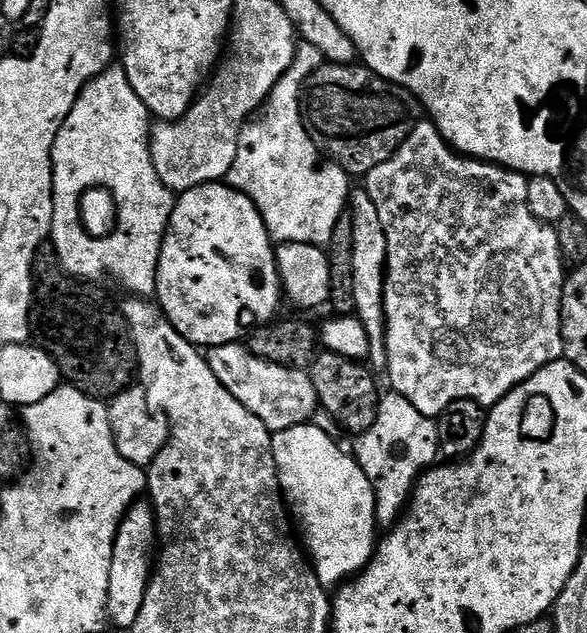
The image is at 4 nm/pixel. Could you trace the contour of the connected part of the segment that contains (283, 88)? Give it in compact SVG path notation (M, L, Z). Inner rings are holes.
M299 42L292 65L276 81L272 93L260 112L240 133L236 161L226 174L225 182L244 193L256 205L264 225L275 244L307 243L329 248L332 229L347 210L352 190L351 176L344 168L325 158L308 137L302 120L302 89L306 76L321 67L320 49Z

